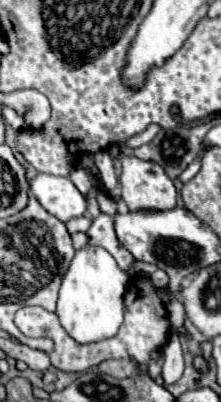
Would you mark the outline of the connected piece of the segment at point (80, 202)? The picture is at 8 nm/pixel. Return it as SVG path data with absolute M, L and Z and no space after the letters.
M38 173L34 179L30 179L30 193L48 213L58 217L60 221L80 217L88 207L76 185L68 177L60 175Z

